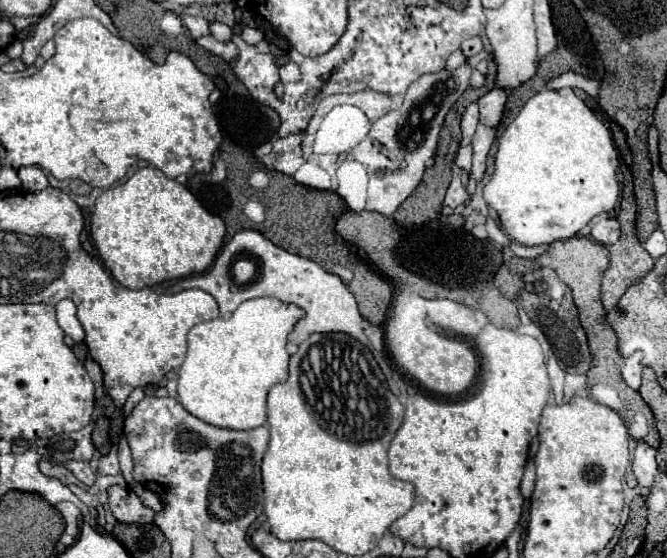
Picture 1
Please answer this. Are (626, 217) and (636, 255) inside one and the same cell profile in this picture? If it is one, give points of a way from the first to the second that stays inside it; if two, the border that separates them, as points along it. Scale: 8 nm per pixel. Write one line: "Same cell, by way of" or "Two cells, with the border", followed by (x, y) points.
Same cell, by way of (630, 236)

